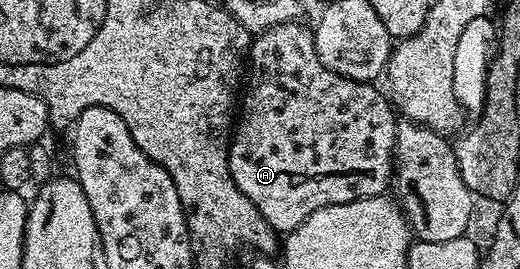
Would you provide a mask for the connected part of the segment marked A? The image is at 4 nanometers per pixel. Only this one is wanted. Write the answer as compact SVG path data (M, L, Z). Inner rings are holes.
M296 20L283 21L281 24L273 25L269 29L264 29L252 37L249 45L249 55L247 57L247 83L243 88L245 101L240 101L239 115L235 120L235 127L231 132L231 143L229 146L229 165L231 174L235 178L235 186L255 202L259 214L270 224L274 232L278 234L288 234L295 231L305 219L315 210L323 210L323 206L332 204L346 204L352 200L362 200L368 196L380 196L386 191L385 187L390 187L395 176L395 161L393 151L395 150L395 134L397 133L398 113L392 103L387 99L386 93L376 88L377 84L366 82L361 78L353 79L333 72L320 61L319 54L316 53L316 42L314 40L314 29L304 28L303 23Z

